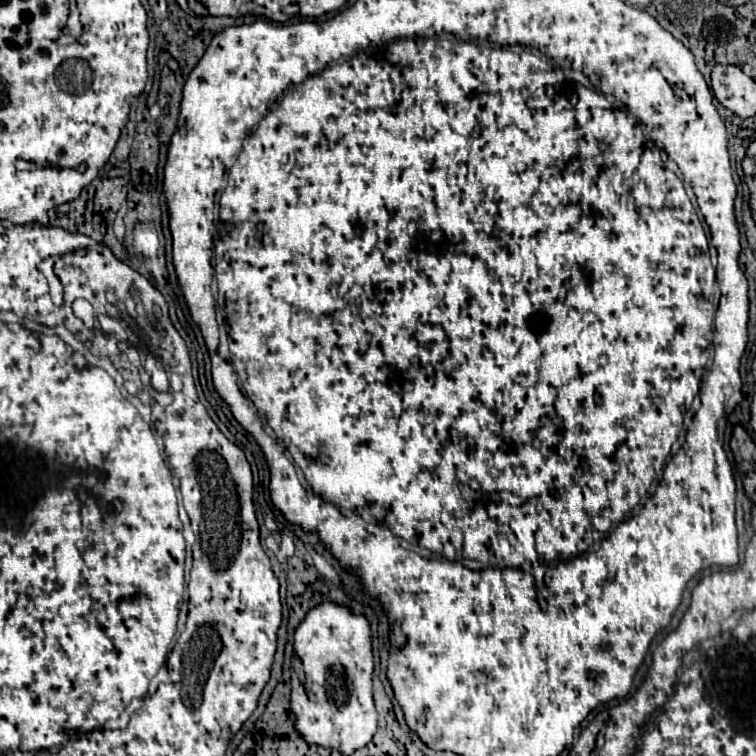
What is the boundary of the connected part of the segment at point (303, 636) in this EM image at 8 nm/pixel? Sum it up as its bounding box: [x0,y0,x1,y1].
[292,602,376,754]

